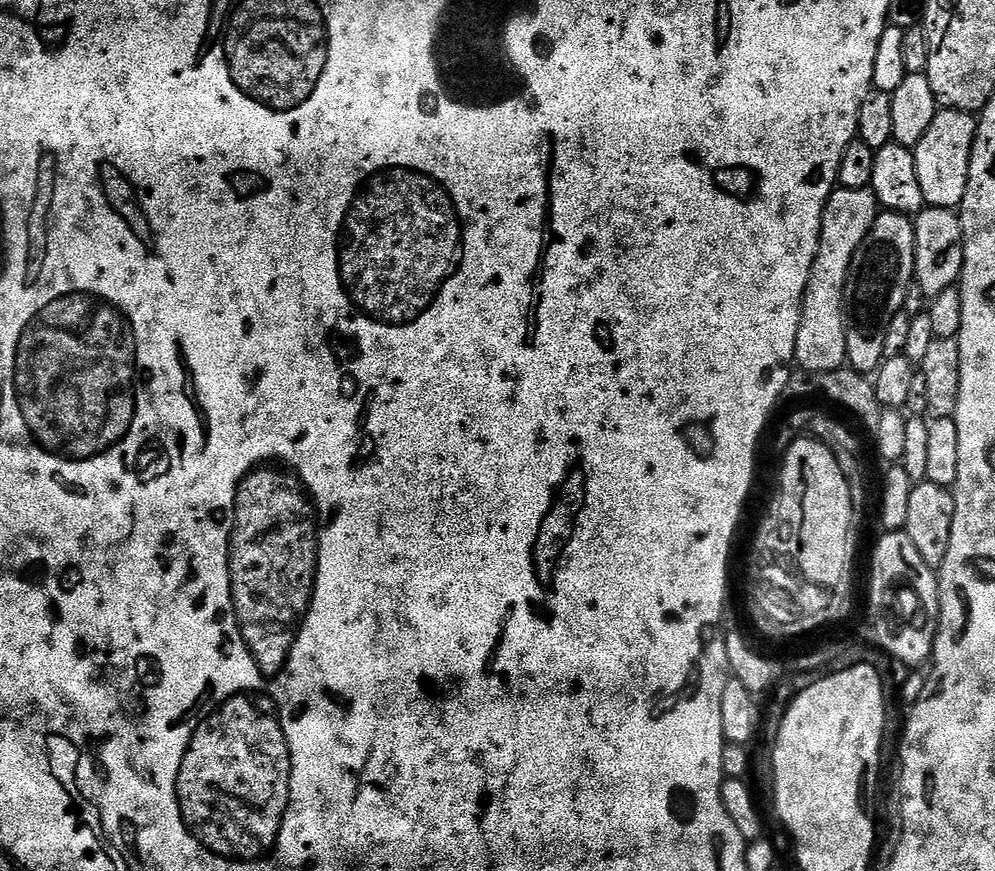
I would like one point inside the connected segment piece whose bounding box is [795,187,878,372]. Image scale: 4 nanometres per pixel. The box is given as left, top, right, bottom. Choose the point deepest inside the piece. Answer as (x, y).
(849, 215)

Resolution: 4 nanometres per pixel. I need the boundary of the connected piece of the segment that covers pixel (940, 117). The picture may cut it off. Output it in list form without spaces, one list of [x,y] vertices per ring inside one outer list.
[[[940,108],[934,122],[915,146],[918,186],[922,186],[925,205],[933,208],[959,209],[966,194],[968,167],[976,137],[978,120],[971,112],[959,112],[953,108]]]

